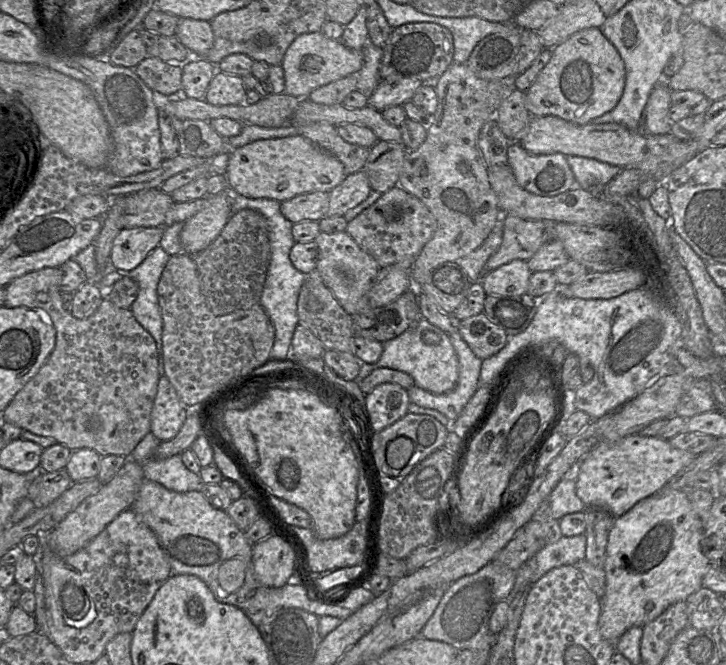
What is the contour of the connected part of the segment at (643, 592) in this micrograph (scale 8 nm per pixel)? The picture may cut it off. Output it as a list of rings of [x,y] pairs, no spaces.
[[[662,488],[639,501],[625,514],[615,517],[606,546],[606,589],[600,599],[599,629],[604,639],[615,643],[627,629],[643,627],[672,604],[685,601],[703,587],[703,577],[710,569],[710,562],[702,552],[703,534],[703,521],[694,511],[686,490]]]

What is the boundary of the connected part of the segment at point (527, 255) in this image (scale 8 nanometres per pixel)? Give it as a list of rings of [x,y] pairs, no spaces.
[[[503,215],[502,242],[484,266],[484,274],[513,260],[529,260],[547,243],[546,223]]]

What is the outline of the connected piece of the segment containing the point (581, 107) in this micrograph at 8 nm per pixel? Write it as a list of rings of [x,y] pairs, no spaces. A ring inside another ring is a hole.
[[[599,28],[581,30],[551,50],[551,59],[525,92],[526,108],[532,117],[556,116],[577,125],[611,111],[625,86],[625,65]]]

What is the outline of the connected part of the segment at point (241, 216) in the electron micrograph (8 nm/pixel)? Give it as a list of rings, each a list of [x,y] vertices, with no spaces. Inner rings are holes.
[[[258,211],[233,213],[217,238],[193,256],[201,293],[210,311],[217,316],[248,309],[259,303],[271,258],[268,224]]]

